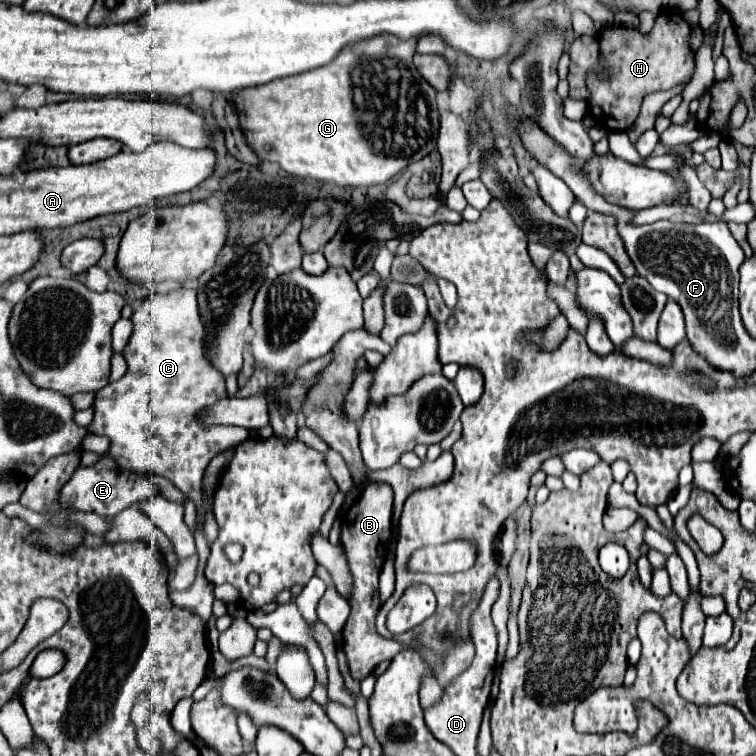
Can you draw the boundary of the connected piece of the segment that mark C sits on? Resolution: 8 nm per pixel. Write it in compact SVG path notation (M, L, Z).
M174 289L170 293L150 293L146 297L146 301L142 303L140 309L134 311L134 317L132 317L132 323L134 323L134 333L130 337L130 343L126 345L124 349L124 359L126 359L126 365L128 365L128 371L126 375L116 381L116 383L110 383L106 385L104 389L100 389L96 393L96 401L94 401L94 421L92 425L88 427L88 432L90 434L95 434L98 436L106 436L110 439L110 455L114 457L114 461L122 467L122 469L130 469L130 471L142 471L142 473L154 473L154 475L162 475L166 479L170 479L188 499L194 501L196 505L196 517L202 519L204 513L202 513L202 475L204 475L204 469L206 465L210 463L212 457L216 457L218 453L238 445L240 441L248 439L248 431L244 427L230 427L230 425L202 425L200 423L200 417L220 399L228 397L226 395L226 383L224 383L224 377L220 377L220 373L216 373L216 369L212 369L212 363L208 361L208 357L204 357L204 323L200 321L200 311L198 311L198 301L196 301L196 291L194 289Z

